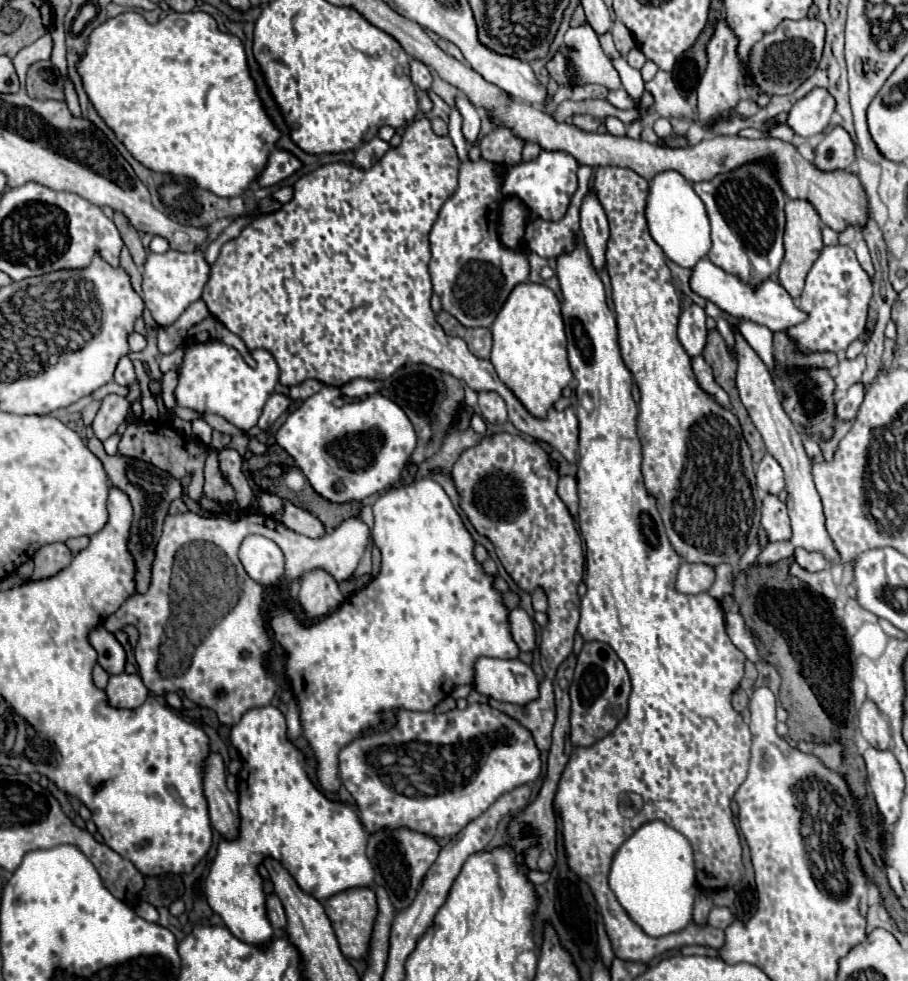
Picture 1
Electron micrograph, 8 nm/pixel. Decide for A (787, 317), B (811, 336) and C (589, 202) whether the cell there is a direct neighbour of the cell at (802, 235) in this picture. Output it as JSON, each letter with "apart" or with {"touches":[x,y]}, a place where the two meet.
{"A":{"touches":[785,288]},"B":{"touches":[809,272]},"C":"apart"}

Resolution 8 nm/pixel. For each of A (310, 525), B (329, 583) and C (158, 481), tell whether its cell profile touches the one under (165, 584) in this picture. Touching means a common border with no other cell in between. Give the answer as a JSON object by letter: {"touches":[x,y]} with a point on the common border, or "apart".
{"A":{"touches":[301,533]},"B":{"touches":[322,568]},"C":{"touches":[154,557]}}

